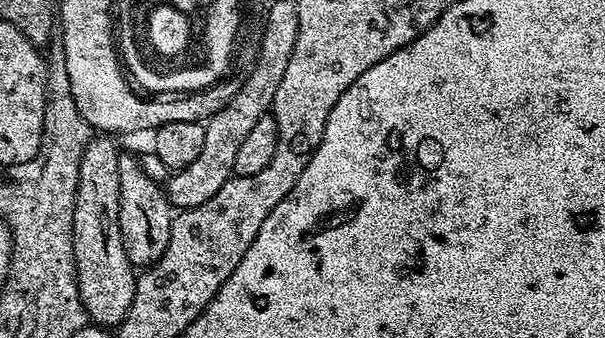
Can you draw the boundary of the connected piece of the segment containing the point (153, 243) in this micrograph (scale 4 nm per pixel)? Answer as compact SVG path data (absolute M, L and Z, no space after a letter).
M121 155L118 174L120 175L118 218L126 254L134 266L147 266L158 262L158 258L162 258L166 246L170 246L170 230L174 215L174 209L168 203L165 189L145 174L135 155Z

